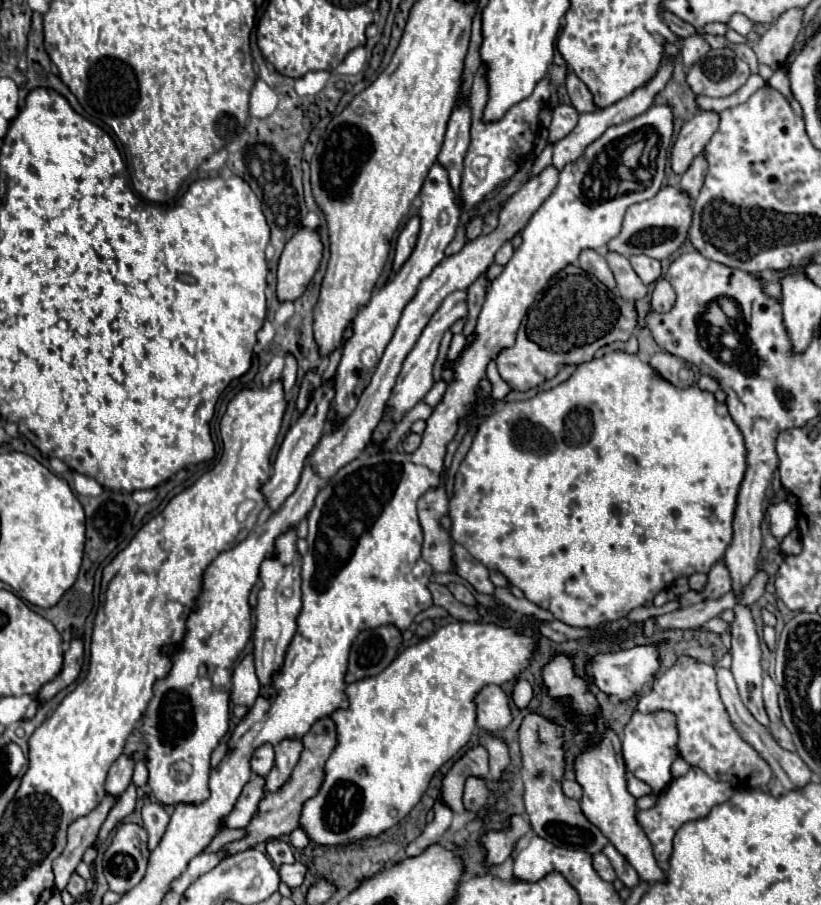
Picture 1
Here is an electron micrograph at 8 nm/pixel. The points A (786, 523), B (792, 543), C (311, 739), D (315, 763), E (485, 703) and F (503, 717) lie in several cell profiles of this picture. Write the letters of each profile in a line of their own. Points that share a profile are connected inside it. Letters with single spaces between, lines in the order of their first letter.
A
B
C D
E F

